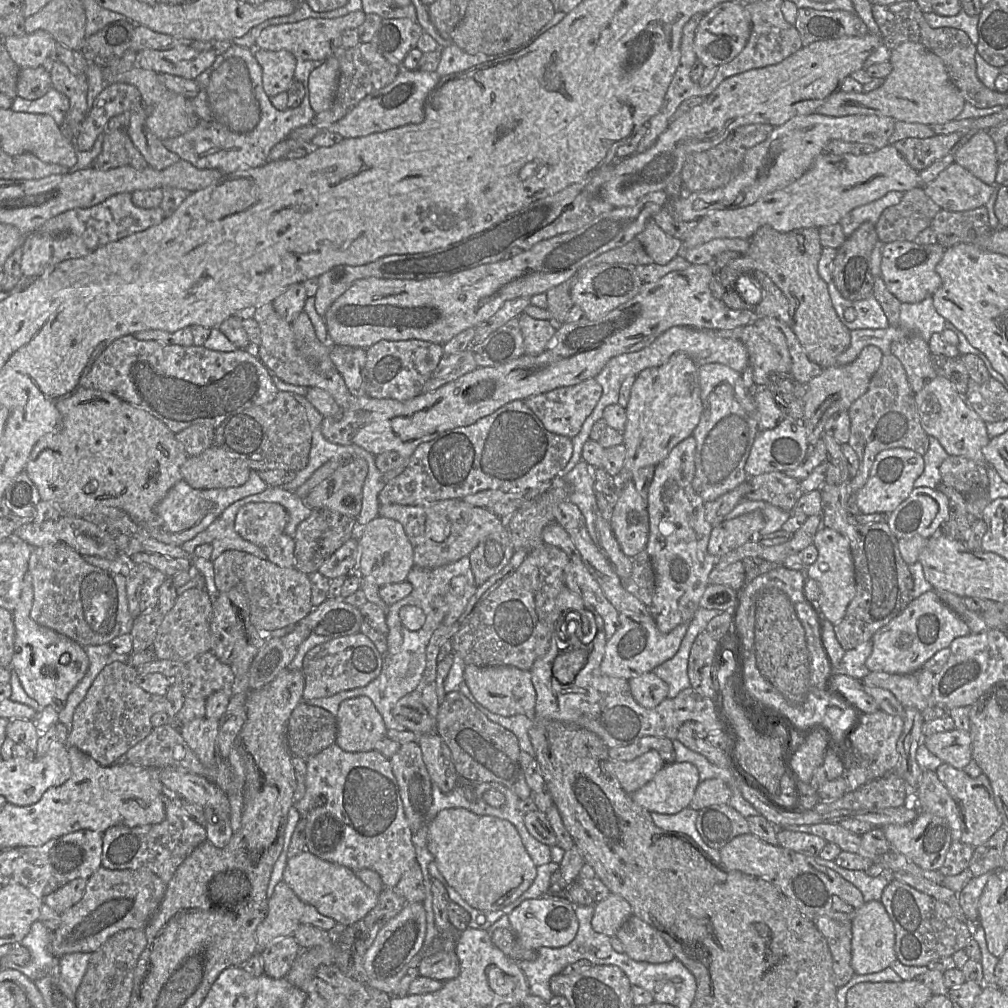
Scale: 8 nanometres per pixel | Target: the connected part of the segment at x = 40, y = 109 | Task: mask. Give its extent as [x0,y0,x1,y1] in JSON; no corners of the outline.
[10,87,69,126]

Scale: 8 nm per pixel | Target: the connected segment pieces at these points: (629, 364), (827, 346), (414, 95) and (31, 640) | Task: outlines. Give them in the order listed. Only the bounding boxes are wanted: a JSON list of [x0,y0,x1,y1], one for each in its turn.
[[559,327,749,478],[723,225,851,368],[287,68,440,143],[11,571,89,712]]

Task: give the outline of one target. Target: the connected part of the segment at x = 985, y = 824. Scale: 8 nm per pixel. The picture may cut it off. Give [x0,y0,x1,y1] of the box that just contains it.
[935,763,1002,848]

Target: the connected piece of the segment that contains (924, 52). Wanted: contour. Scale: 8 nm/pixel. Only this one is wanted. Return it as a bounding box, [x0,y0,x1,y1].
[815,42,966,125]

